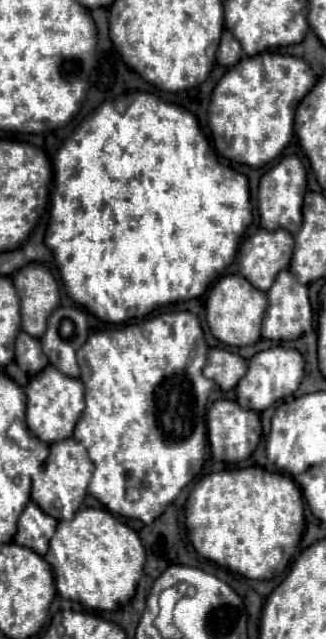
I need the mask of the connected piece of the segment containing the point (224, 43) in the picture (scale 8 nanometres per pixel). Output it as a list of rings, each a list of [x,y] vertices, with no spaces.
[[[224,30],[220,46],[218,46],[218,54],[216,54],[218,64],[222,64],[222,66],[234,66],[240,58],[242,58],[242,48],[240,48],[238,40],[228,30]]]

